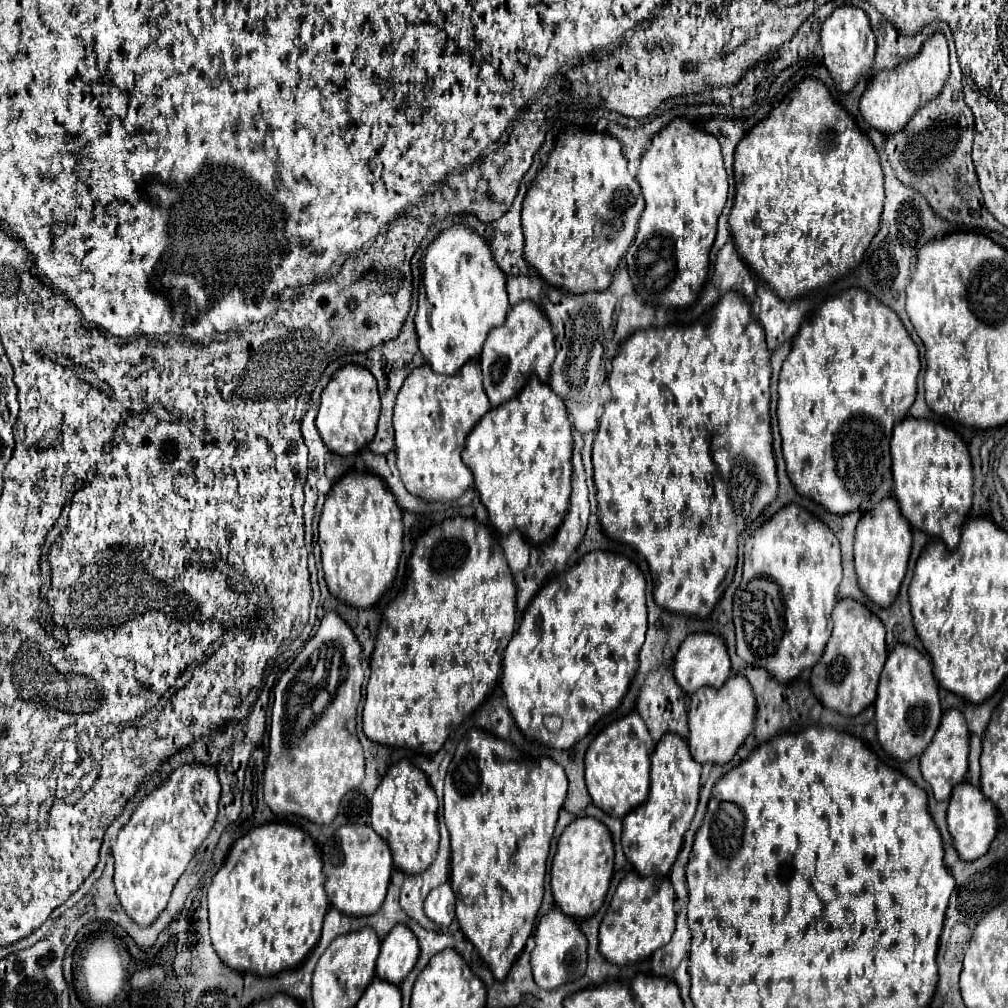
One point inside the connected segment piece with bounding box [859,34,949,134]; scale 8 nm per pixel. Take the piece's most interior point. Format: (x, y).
(892, 97)

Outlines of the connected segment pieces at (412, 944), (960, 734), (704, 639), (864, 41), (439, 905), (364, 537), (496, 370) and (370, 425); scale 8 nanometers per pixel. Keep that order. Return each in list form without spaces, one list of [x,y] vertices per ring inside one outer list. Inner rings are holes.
[[[399,924],[381,942],[381,954],[377,958],[377,976],[391,984],[401,984],[419,958],[419,942],[413,932]]]
[[[951,708],[943,716],[943,722],[941,722],[933,742],[923,752],[923,758],[921,758],[923,780],[931,786],[937,802],[949,800],[953,786],[957,786],[959,782],[965,782],[965,778],[967,778],[967,756],[969,756],[969,730],[967,730],[963,714],[955,708]]]
[[[689,634],[679,646],[673,662],[675,662],[673,676],[679,682],[681,690],[685,690],[685,694],[693,694],[701,686],[719,688],[723,686],[723,682],[729,678],[729,672],[731,672],[731,662],[729,662],[725,642],[717,634]]]
[[[843,6],[841,10],[835,10],[821,28],[821,50],[823,64],[835,80],[837,90],[851,92],[859,78],[871,70],[875,58],[875,34],[871,30],[867,14],[853,6]]]
[[[449,884],[433,888],[423,902],[425,916],[437,926],[447,928],[455,920],[455,894]]]
[[[347,472],[333,484],[319,520],[319,546],[327,588],[343,604],[369,608],[393,586],[403,554],[403,522],[401,508],[379,476]]]
[[[521,302],[513,306],[507,314],[507,320],[489,332],[481,352],[483,386],[491,406],[501,406],[503,402],[515,398],[531,376],[537,376],[541,382],[547,382],[553,360],[555,338],[545,314],[533,302]]]
[[[355,364],[339,368],[321,394],[321,404],[317,414],[317,430],[325,446],[339,456],[349,456],[363,450],[377,432],[379,408],[381,404],[373,374],[367,368]]]

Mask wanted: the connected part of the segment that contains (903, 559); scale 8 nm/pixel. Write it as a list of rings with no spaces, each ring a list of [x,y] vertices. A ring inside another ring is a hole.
[[[891,496],[883,498],[879,504],[875,504],[861,516],[855,534],[855,570],[859,588],[877,606],[889,608],[895,602],[899,586],[905,578],[909,552],[911,552],[911,526],[907,526],[907,520],[903,518],[903,514],[899,514],[895,498]]]

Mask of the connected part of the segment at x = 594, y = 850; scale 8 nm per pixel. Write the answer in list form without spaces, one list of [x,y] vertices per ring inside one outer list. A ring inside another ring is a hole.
[[[575,818],[561,834],[551,864],[551,890],[555,904],[571,918],[591,918],[603,904],[613,874],[613,840],[607,826],[595,818]]]

